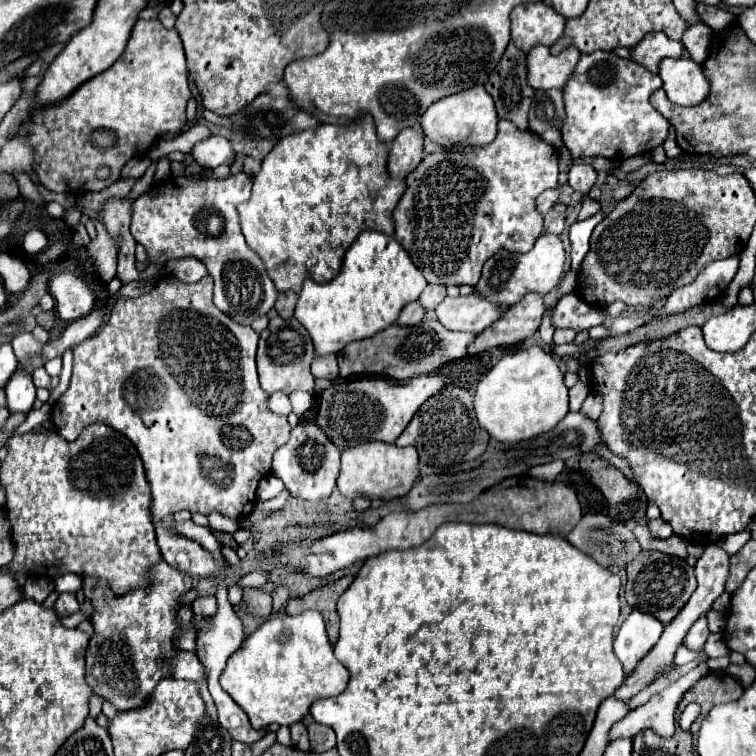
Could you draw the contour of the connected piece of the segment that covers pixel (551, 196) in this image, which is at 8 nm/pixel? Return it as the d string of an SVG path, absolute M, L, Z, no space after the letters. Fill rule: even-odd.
M552 188L552 190L546 190L546 192L542 192L540 196L538 196L538 200L536 200L536 206L538 206L538 212L542 212L542 214L546 214L556 202L558 202L558 196L560 196L560 190L558 188Z

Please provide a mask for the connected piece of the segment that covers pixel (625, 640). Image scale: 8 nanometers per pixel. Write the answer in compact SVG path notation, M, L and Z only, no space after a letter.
M640 610L630 612L614 640L614 652L620 658L626 674L630 674L638 660L642 660L642 656L658 642L662 630L664 626L658 618Z

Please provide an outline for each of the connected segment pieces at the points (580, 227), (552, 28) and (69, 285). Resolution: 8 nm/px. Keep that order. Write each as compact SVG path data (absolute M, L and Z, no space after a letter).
M602 208L598 214L590 216L588 220L584 220L584 222L574 222L574 224L570 226L570 246L572 246L570 258L572 258L572 270L576 270L576 272L580 270L580 264L582 264L582 260L584 260L586 252L588 252L590 234L592 234L592 230L596 228L596 224L600 224L600 222L606 218L608 212L610 212L610 210Z
M544 2L520 4L510 14L512 20L512 40L524 52L530 52L536 44L552 46L564 32L564 22L552 6Z
M64 272L52 278L50 294L56 300L56 312L62 320L76 320L86 316L94 308L94 294L82 278L72 272Z

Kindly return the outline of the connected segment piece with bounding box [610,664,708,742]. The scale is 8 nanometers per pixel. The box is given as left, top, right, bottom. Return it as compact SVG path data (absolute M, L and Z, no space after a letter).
M706 664L696 666L694 670L690 670L682 678L678 678L666 690L654 694L646 704L638 706L630 714L626 714L610 730L610 742L620 740L620 738L634 738L638 732L642 732L646 728L654 730L656 734L660 734L664 738L672 736L674 734L674 714L676 714L676 706L678 706L682 694L686 692L686 688L690 688L702 676L706 676L706 672L708 672Z

